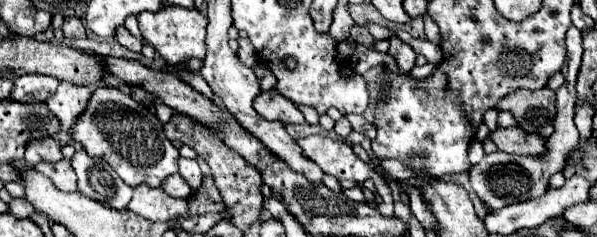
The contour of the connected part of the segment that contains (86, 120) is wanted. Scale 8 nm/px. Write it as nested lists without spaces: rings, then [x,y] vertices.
[[[96,88],[88,100],[86,112],[78,116],[70,138],[70,142],[76,148],[84,148],[88,156],[106,158],[116,174],[132,188],[136,188],[136,184],[158,188],[166,176],[178,172],[176,162],[180,154],[164,136],[164,128],[158,116],[120,88]]]

